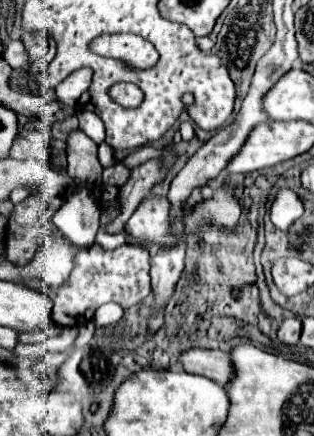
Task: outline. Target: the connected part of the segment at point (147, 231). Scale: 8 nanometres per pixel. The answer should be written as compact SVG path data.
M147 195L139 203L137 211L131 215L131 219L125 223L125 235L131 237L137 245L159 245L159 247L171 247L179 243L179 237L173 233L171 227L171 215L169 215L171 203L167 197Z

